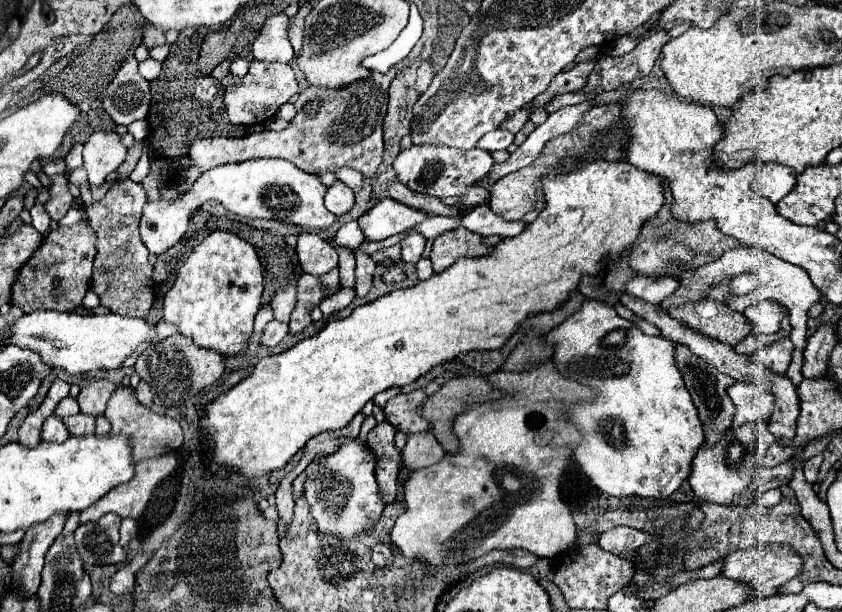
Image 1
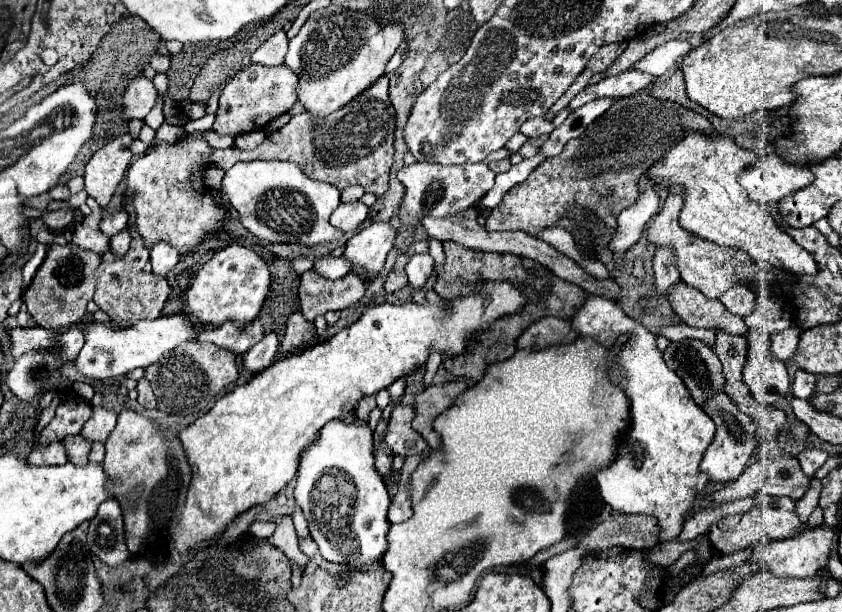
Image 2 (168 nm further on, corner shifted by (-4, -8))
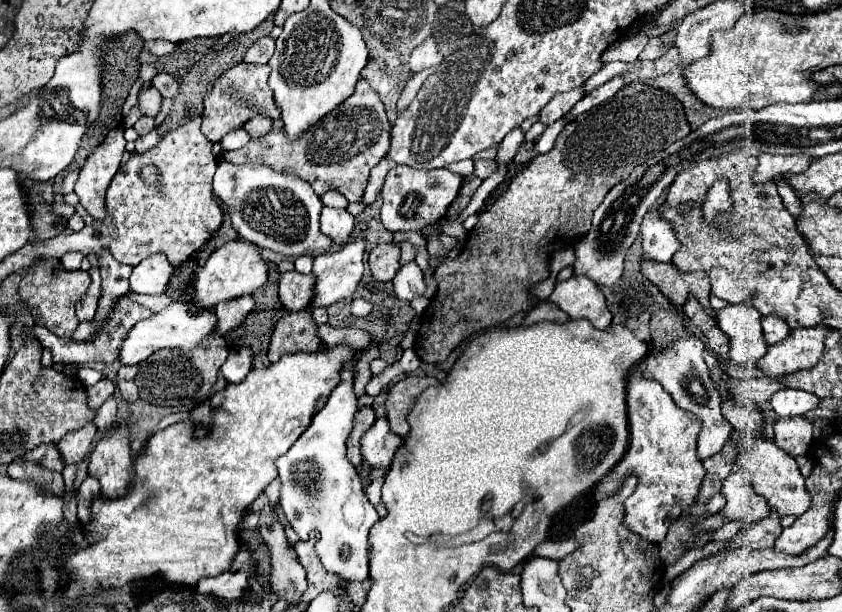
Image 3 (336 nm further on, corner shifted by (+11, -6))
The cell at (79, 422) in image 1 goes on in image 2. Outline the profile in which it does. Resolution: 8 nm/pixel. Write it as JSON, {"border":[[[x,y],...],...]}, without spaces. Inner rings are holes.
{"border":[[[80,434],[78,436],[66,436],[62,440],[64,448],[66,448],[66,456],[74,466],[84,466],[88,464],[88,454],[90,454],[90,444],[88,440],[84,440]]]}

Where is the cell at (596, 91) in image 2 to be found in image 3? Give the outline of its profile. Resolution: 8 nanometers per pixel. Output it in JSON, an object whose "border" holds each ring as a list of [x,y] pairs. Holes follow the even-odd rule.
{"border":[[[579,86],[577,90],[569,90],[569,92],[561,92],[561,94],[555,94],[551,98],[551,102],[541,110],[541,122],[545,124],[553,124],[555,120],[563,118],[573,106],[577,100],[581,100],[585,96],[585,88]]]}

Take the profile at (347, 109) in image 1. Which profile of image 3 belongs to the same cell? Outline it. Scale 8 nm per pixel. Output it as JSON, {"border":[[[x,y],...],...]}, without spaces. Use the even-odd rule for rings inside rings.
{"border":[[[359,80],[353,96],[329,112],[321,122],[313,124],[305,134],[289,138],[283,128],[273,128],[261,138],[251,138],[247,146],[235,152],[223,152],[223,160],[233,164],[267,164],[279,172],[297,174],[311,184],[315,194],[327,190],[341,192],[349,202],[361,202],[369,182],[369,172],[389,150],[391,124],[385,116],[383,102],[373,92],[367,80]]]}

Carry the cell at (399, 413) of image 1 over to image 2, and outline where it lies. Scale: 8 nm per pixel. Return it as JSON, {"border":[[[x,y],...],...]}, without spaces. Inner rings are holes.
{"border":[[[398,404],[392,410],[388,430],[384,436],[386,446],[392,450],[396,456],[414,456],[414,454],[426,454],[428,444],[424,438],[418,436],[416,430],[412,430],[412,418],[414,418],[414,408]]]}

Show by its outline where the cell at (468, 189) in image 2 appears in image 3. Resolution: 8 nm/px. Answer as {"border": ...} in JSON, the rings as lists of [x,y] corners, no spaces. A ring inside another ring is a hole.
{"border":[[[409,166],[391,168],[381,190],[383,226],[391,232],[405,232],[405,230],[421,230],[425,226],[435,224],[445,216],[445,210],[459,194],[461,184],[463,184],[463,176],[447,168],[441,170],[415,170]]]}

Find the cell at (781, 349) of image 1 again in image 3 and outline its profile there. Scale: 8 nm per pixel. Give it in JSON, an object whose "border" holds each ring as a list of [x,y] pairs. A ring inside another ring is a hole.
{"border":[[[771,314],[771,316],[763,316],[761,320],[761,326],[763,326],[763,334],[765,334],[765,342],[767,344],[775,344],[775,342],[781,342],[787,338],[789,334],[789,326],[785,320],[781,320],[779,316]]]}

